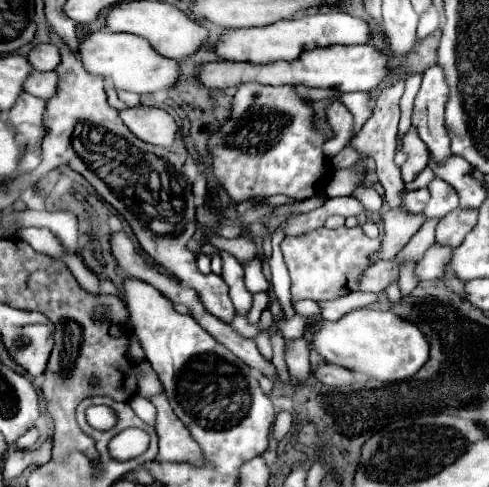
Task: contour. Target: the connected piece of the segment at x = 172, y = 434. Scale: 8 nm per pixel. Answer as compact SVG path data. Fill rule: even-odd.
M162 393L150 397L156 407L156 433L158 433L158 459L160 461L192 461L198 463L202 457L198 443L192 439L184 423L172 413L172 407Z

